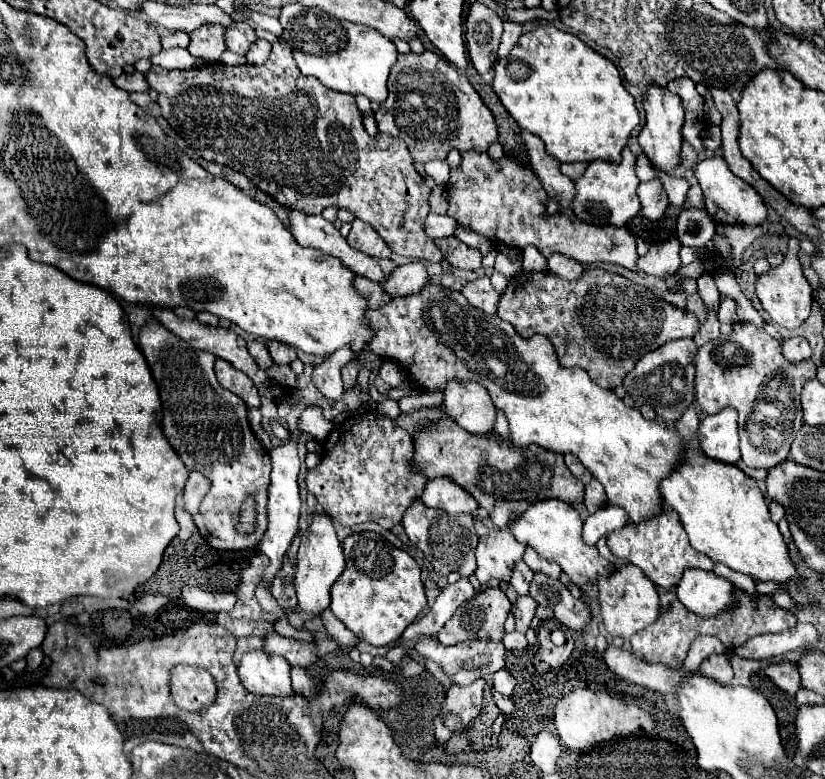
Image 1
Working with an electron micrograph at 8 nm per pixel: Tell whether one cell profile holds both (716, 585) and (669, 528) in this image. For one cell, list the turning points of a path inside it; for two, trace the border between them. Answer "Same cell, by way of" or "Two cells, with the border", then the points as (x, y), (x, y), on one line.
Two cells, with the border (675, 588), (680, 584), (681, 578), (683, 577), (685, 570), (701, 569), (706, 571), (713, 571)

